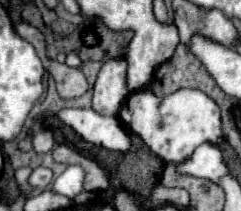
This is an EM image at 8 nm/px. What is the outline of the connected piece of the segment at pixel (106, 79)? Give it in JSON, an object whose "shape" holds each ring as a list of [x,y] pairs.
{"shape":[[[114,58],[104,62],[94,84],[92,108],[104,116],[118,116],[126,96],[126,60]]]}

